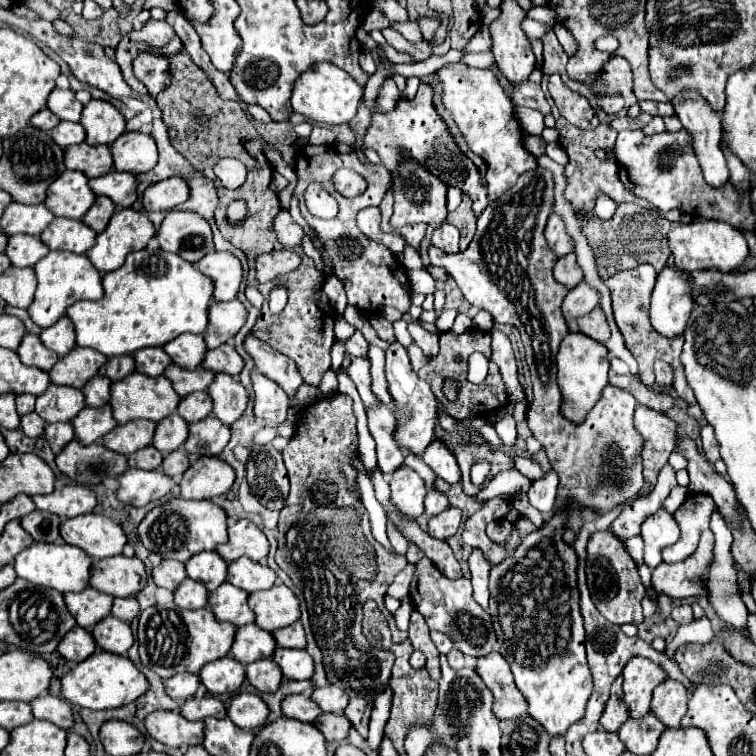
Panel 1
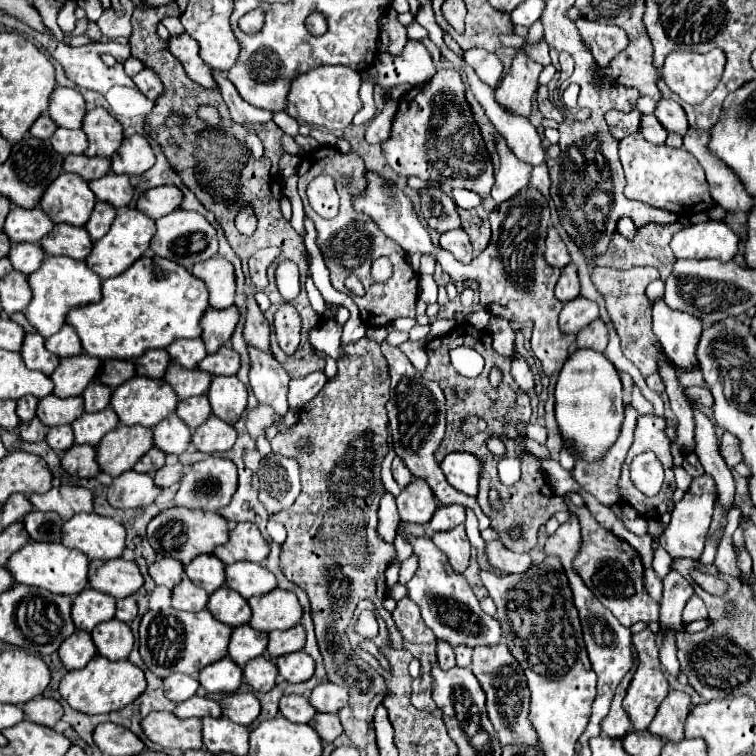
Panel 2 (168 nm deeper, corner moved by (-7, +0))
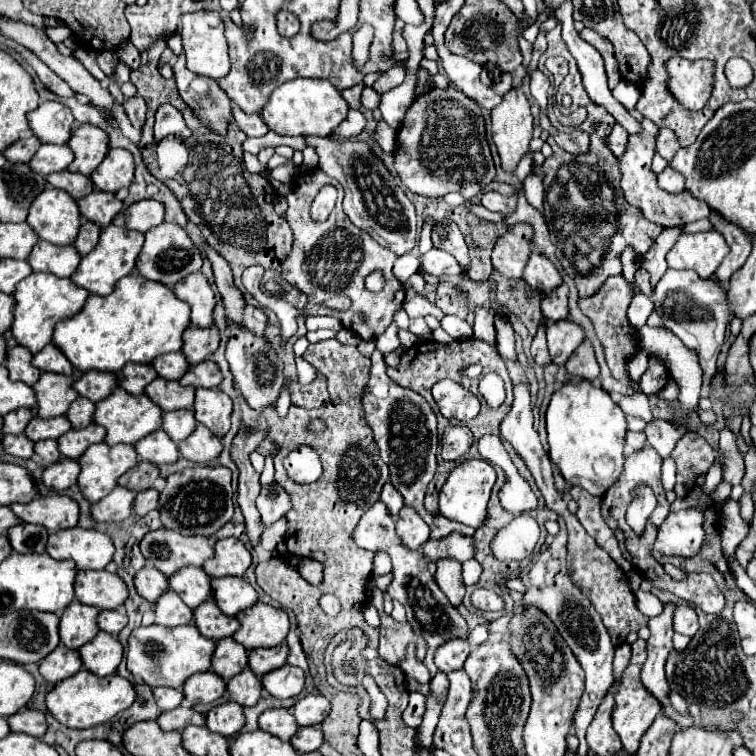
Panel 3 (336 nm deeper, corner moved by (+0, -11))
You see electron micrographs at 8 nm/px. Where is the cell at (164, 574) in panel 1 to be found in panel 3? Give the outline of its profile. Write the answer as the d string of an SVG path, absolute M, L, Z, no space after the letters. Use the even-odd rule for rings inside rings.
M144 567L138 571L138 575L134 577L134 585L138 589L138 593L148 599L148 601L158 601L160 595L164 595L170 585L168 585L168 577L162 575L162 571L154 569L154 567Z

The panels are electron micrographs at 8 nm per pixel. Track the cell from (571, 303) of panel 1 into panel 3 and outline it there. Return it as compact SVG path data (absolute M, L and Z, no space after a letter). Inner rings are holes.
M564 319L548 323L546 337L552 363L564 365L566 359L574 353L574 349L584 341L584 331L576 323L570 323L570 319Z

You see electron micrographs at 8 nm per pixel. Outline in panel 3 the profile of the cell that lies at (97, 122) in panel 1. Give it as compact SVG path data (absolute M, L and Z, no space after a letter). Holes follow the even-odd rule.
M80 125L78 129L74 129L68 147L74 151L74 161L70 163L70 171L80 171L84 175L90 175L106 157L106 151L110 151L108 147L108 133L102 131L100 127L94 125Z

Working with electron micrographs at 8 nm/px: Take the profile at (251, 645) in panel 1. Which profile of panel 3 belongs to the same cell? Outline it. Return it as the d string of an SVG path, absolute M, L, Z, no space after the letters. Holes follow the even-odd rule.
M226 637L216 643L216 651L212 657L212 669L224 681L238 675L238 671L246 669L246 665L248 665L248 651L240 643L236 643L232 637Z

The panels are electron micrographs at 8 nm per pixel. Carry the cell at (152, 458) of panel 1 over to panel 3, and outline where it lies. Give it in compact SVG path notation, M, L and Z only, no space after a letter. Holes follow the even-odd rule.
M140 461L136 467L128 469L128 471L118 479L118 483L120 483L122 487L130 489L130 491L140 493L140 491L146 491L146 489L154 487L154 481L158 479L158 475L160 475L160 471L158 471L156 465L146 463L146 461Z

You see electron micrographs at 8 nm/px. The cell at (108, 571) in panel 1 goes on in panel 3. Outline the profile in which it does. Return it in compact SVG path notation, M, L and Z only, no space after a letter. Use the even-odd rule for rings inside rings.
M78 571L74 591L80 603L94 605L98 609L116 609L124 605L128 587L116 573L104 571Z

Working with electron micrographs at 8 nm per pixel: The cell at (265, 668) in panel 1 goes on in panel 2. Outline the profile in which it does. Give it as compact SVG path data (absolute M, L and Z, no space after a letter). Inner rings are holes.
M257 656L255 660L247 662L243 668L245 682L257 692L269 692L277 680L277 668L265 656Z

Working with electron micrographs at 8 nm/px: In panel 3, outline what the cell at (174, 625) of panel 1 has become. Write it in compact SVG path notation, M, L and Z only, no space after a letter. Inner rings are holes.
M180 625L180 627L138 627L132 631L128 639L128 671L142 679L146 685L154 687L174 687L180 689L182 683L194 675L212 669L212 655L216 641L206 639L194 625Z

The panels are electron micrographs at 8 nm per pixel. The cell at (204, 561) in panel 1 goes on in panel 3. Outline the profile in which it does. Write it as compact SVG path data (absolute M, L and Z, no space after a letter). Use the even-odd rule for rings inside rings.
M182 567L170 577L170 587L192 609L212 597L212 577L202 567Z

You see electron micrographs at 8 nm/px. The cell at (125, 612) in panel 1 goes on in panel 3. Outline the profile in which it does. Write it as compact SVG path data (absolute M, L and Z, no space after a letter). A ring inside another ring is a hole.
M112 609L112 611L100 611L100 615L98 615L100 629L106 631L106 633L110 633L110 635L114 635L114 637L126 627L126 623L128 623L128 617L124 613L116 611L116 609Z

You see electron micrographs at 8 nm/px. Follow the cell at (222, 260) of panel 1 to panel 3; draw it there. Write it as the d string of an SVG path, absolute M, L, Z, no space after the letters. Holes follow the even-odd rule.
M200 271L176 283L174 293L178 299L186 301L192 307L192 325L210 327L214 323L212 313L216 307L216 297L208 279Z

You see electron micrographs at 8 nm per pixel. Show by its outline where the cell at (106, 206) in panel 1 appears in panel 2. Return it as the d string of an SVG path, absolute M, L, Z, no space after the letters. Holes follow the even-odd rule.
M97 202L95 208L93 208L93 214L89 218L89 222L85 224L85 230L89 232L91 240L95 242L97 238L103 238L109 232L113 220L115 220L113 206L111 204L105 204L105 202Z

